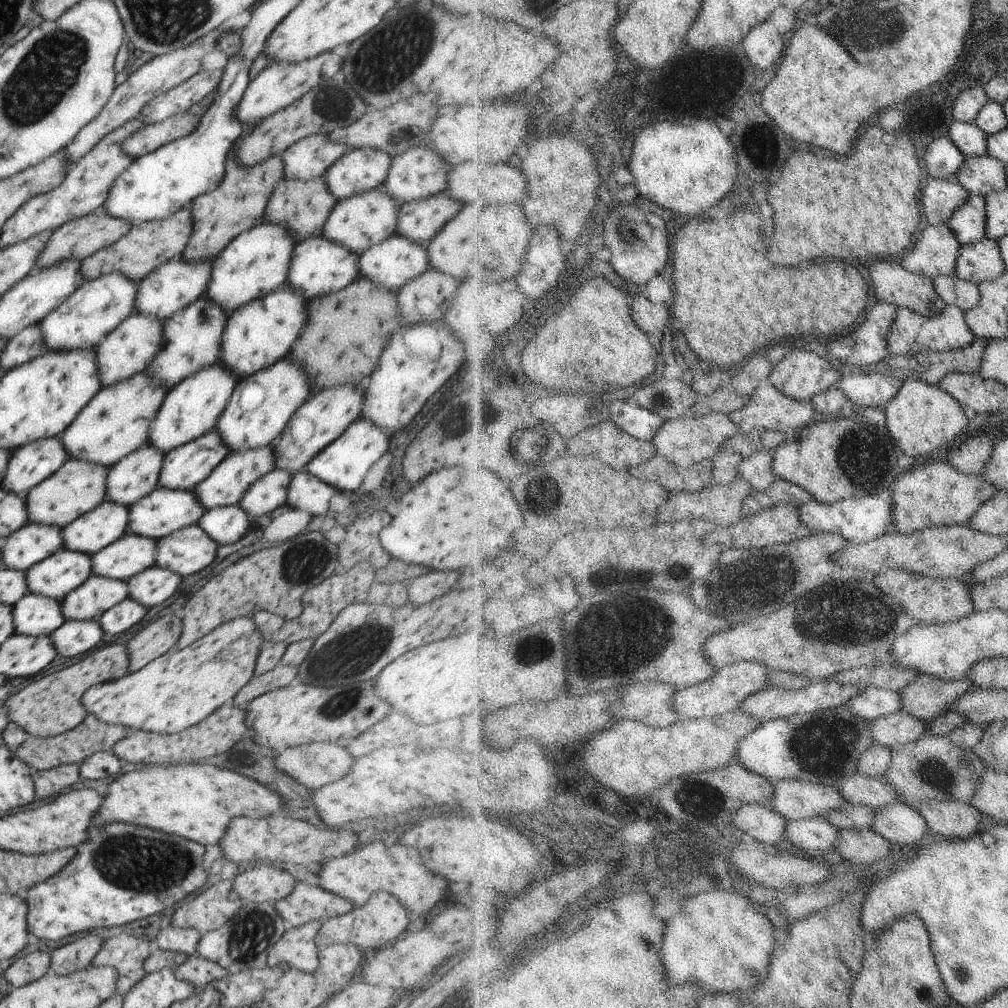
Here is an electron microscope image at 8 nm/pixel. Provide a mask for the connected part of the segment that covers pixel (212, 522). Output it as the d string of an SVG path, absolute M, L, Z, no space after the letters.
M238 505L214 507L202 515L198 526L202 527L218 544L239 542L251 529L249 514Z

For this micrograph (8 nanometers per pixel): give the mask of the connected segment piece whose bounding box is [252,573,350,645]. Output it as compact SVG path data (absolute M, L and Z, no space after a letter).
M334 573L326 580L320 581L320 584L308 588L302 595L303 611L295 619L284 619L268 612L254 613L252 618L262 634L263 641L282 641L289 645L296 641L315 639L320 636L325 630L328 630L338 613L349 605L348 596L344 596L346 582L348 582L346 574Z

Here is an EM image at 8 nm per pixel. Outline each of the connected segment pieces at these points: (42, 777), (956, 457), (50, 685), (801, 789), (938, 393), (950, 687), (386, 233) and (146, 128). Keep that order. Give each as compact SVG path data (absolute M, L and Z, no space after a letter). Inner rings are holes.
M76 763L61 765L48 771L32 770L31 778L37 799L54 798L60 792L72 788L80 777L79 766Z
M976 436L966 446L952 452L949 463L964 474L981 475L988 464L994 448L994 441L990 442L986 436Z
M111 643L110 646L96 648L86 658L80 658L78 662L48 674L46 678L40 678L14 696L6 700L5 707L8 710L7 718L19 728L22 728L31 737L54 737L76 728L84 721L87 711L81 704L84 692L96 684L106 683L120 679L128 674L129 654L126 646ZM54 696L52 707L48 709L48 698Z
M783 780L775 784L775 795L769 805L789 821L824 816L842 808L848 801L841 790L801 780Z
M906 378L900 394L886 408L887 428L895 442L899 444L902 455L912 462L928 460L932 450L954 442L958 434L968 426L968 418L962 412L960 403L938 385L929 385L924 381Z
M918 675L913 683L900 691L903 710L928 724L948 711L955 700L974 686L965 679L940 680L935 676Z
M382 188L356 194L337 202L328 216L321 235L335 243L342 244L360 256L372 246L380 244L396 234L399 224L399 207L400 203Z
M185 112L158 123L144 124L140 131L122 144L124 153L134 158L154 153L163 145L191 135L201 120L199 116Z

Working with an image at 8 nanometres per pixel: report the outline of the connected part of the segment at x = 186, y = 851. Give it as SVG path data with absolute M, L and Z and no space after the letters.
M111 823L101 828L92 826L89 837L77 847L72 861L61 872L35 885L27 893L25 903L28 930L39 939L58 942L76 932L120 926L152 916L168 906L182 902L192 892L202 888L208 875L202 866L204 855L204 846L164 832L138 828L127 823Z

